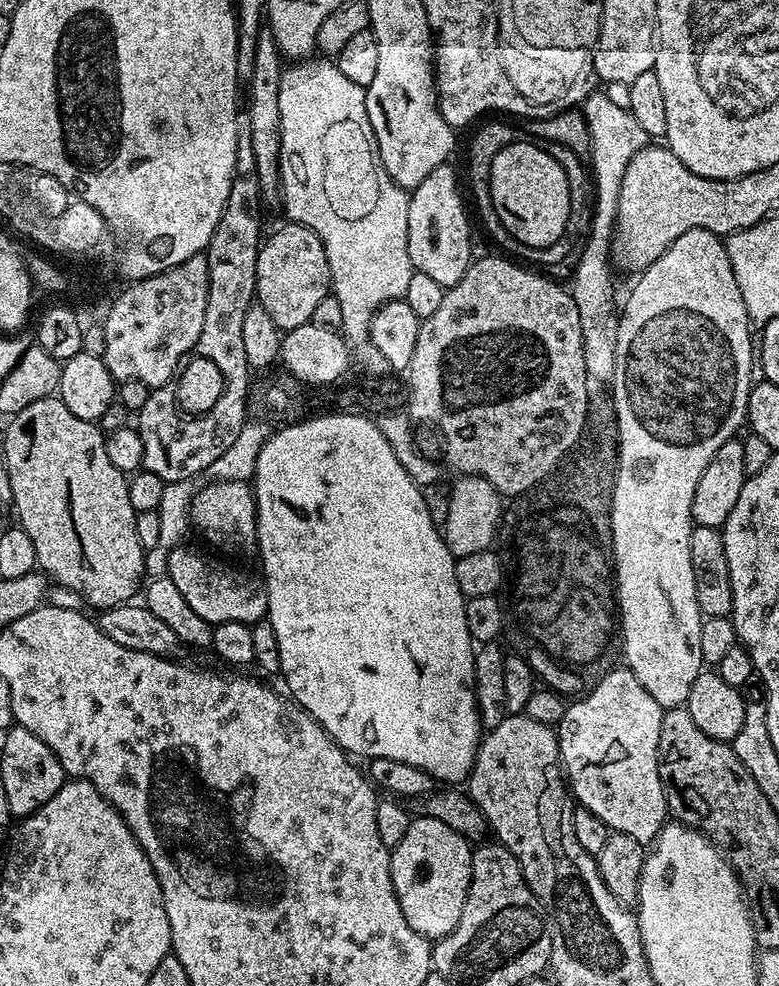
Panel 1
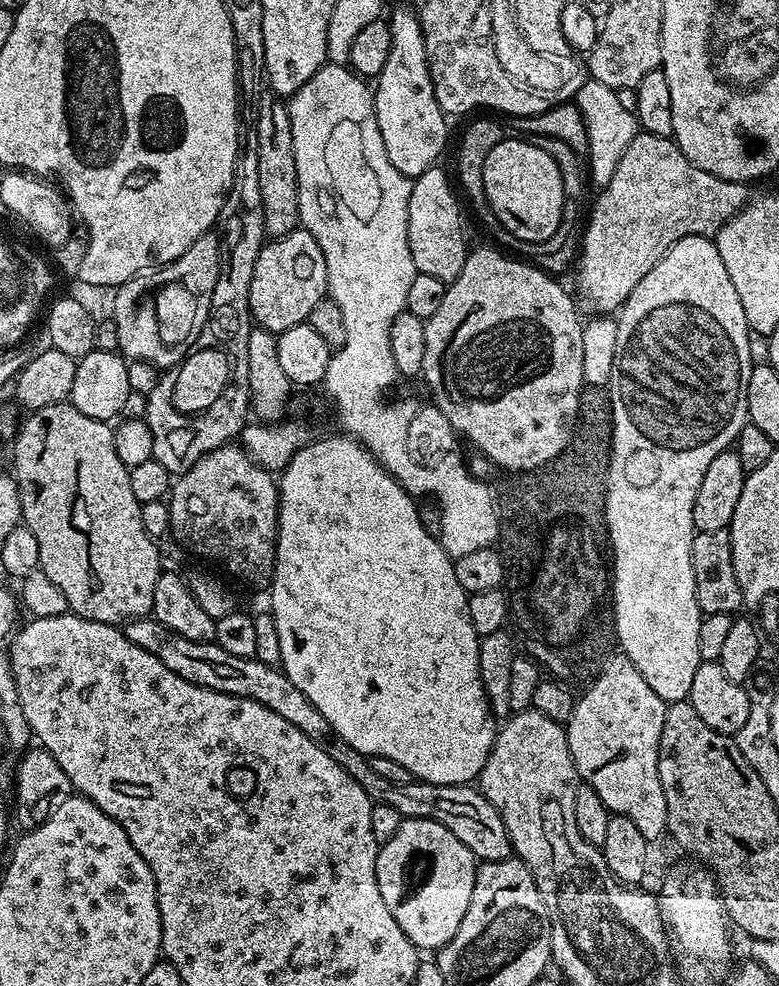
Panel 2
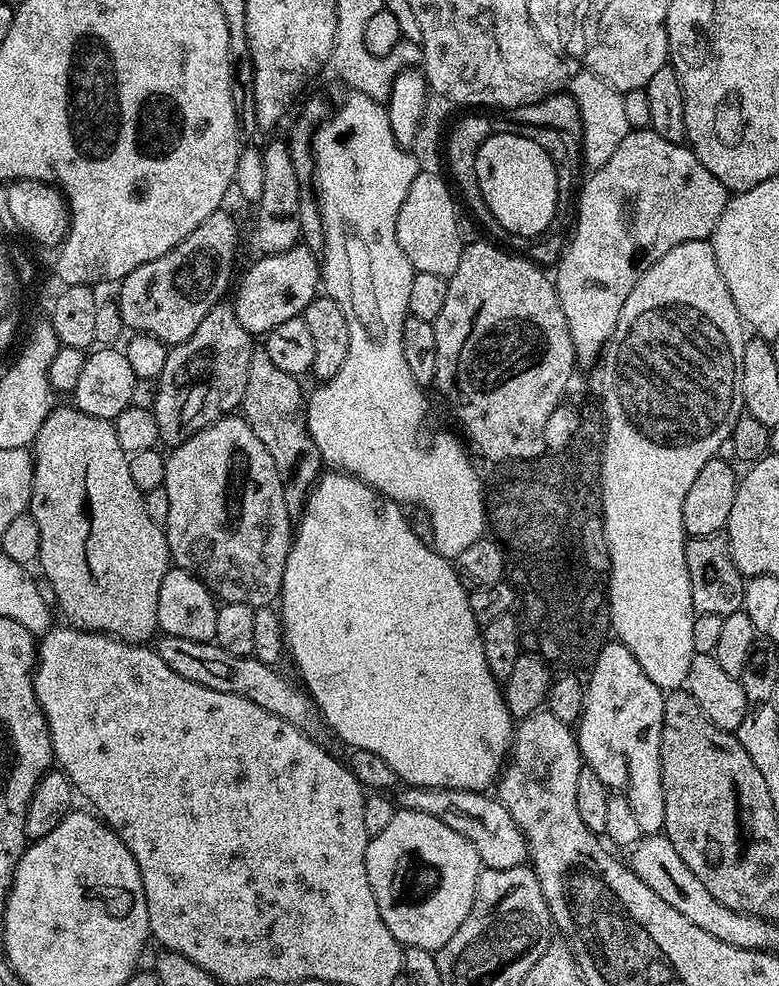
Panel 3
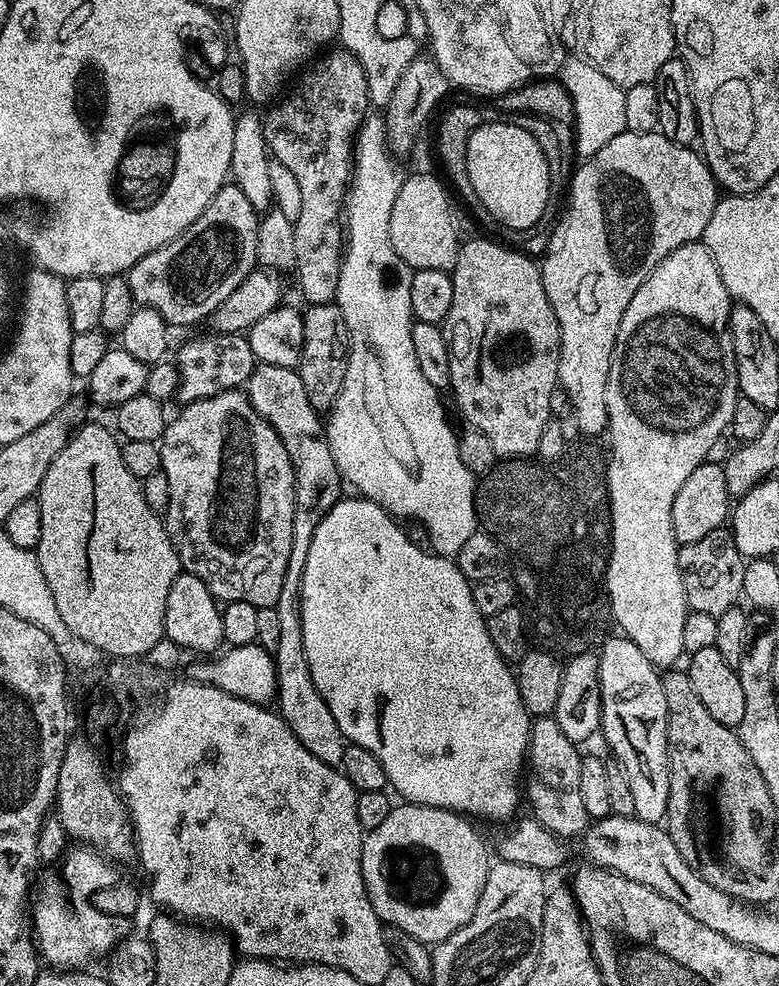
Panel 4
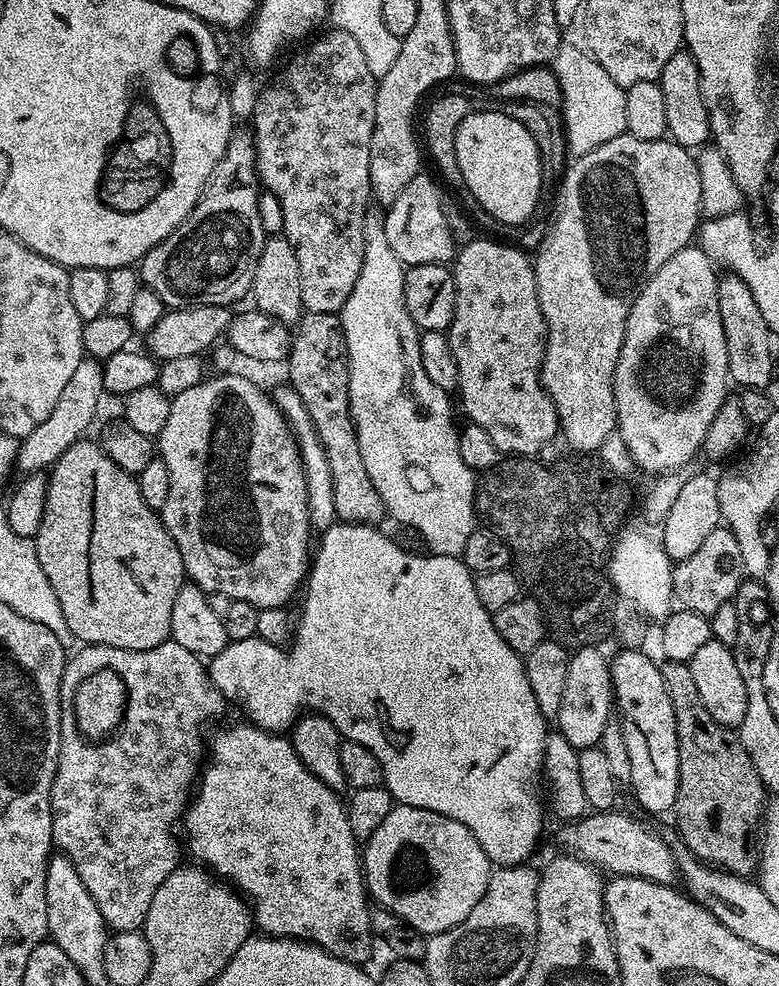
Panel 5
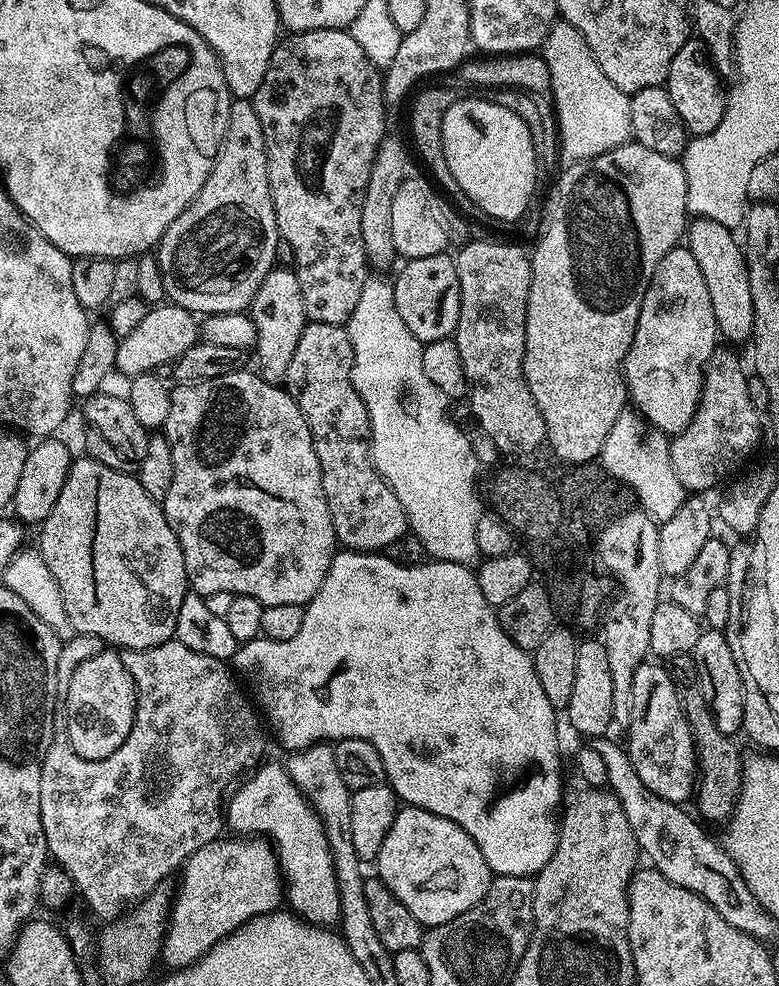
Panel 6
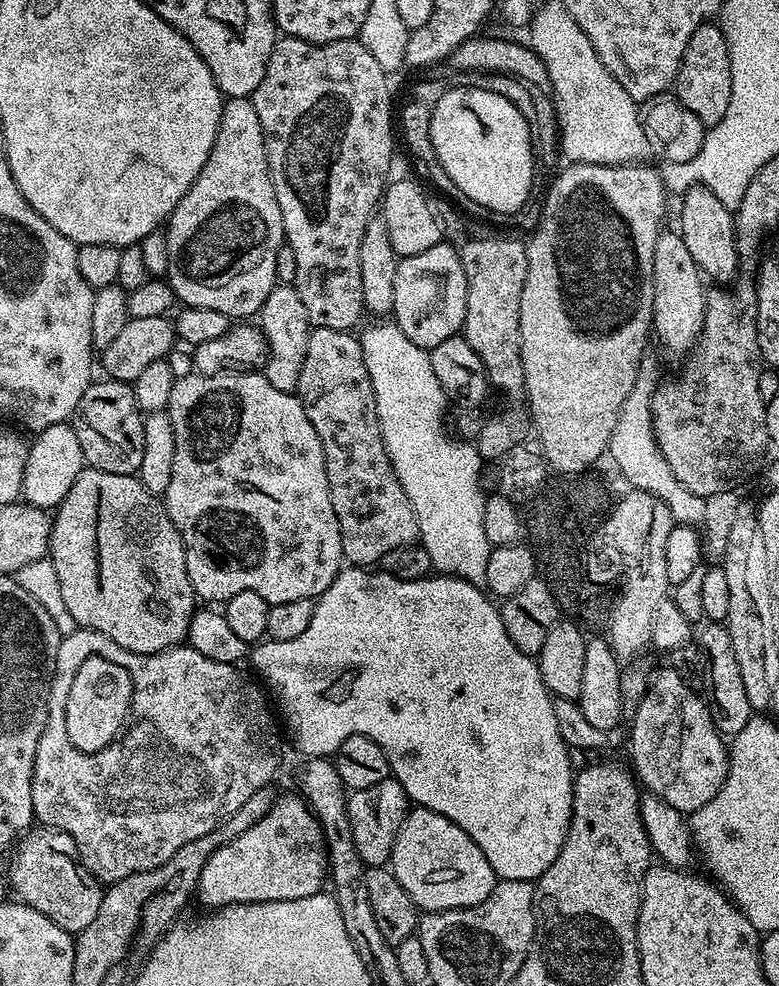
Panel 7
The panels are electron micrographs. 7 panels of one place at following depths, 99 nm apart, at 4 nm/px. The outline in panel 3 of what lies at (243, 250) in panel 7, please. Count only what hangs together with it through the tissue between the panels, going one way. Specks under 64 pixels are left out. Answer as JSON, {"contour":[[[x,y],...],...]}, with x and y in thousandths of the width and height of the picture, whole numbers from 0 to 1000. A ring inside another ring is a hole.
{"contour":[[[284,213],[270,217],[270,221],[264,221],[264,225],[259,225],[259,229],[249,233],[249,237],[234,241],[234,245],[223,249],[223,254],[208,258],[208,262],[198,262],[198,266],[177,270],[151,288],[151,307],[160,334],[175,339],[196,341],[217,351],[239,347],[244,339],[254,335],[259,323],[264,323],[272,311],[289,303],[288,295],[291,294],[293,287],[294,292],[299,287],[298,271],[303,268],[303,251],[307,247],[308,235],[303,232],[302,221],[291,213]]]}

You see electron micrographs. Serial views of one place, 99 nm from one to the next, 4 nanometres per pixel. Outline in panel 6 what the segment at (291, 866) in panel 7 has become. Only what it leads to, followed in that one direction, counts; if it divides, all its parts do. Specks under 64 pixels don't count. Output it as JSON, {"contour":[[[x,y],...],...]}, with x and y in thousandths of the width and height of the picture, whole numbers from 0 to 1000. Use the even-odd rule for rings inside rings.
{"contour":[[[279,850],[271,852],[264,858],[254,860],[252,864],[237,874],[231,888],[231,902],[227,900],[223,905],[221,920],[216,926],[216,940],[211,944],[211,954],[208,956],[208,974],[217,979],[217,983],[243,982],[249,975],[259,973],[281,953],[288,953],[300,943],[309,941],[317,933],[325,933],[332,929],[339,929],[344,925],[356,924],[361,920],[362,914],[367,909],[367,902],[359,883],[359,877],[354,871],[354,865],[347,859],[345,853],[339,850],[298,850],[303,852],[288,852],[289,850]]]}

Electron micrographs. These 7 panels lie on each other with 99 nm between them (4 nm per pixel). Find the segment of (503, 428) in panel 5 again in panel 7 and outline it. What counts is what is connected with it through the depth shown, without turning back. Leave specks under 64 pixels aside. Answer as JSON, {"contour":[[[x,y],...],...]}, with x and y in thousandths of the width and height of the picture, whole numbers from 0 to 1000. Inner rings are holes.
{"contour":[[[621,239],[617,243],[611,241],[602,241],[596,247],[589,248],[591,265],[593,266],[593,274],[598,278],[598,323],[596,324],[596,331],[593,340],[598,347],[603,347],[603,351],[608,351],[608,355],[614,359],[614,363],[619,363],[619,371],[626,380],[628,390],[633,395],[637,394],[642,398],[648,398],[650,401],[657,402],[671,399],[673,396],[673,376],[670,375],[670,339],[668,338],[668,307],[670,306],[670,290],[675,286],[675,274],[678,273],[678,254],[674,244],[651,243],[647,239]]]}

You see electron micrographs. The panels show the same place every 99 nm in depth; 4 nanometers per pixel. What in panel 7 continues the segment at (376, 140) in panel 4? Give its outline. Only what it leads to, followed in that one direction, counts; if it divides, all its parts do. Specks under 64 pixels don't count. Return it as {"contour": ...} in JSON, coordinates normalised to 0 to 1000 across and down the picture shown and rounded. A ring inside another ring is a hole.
{"contour":[[[506,327],[483,328],[488,329],[475,330],[467,338],[461,338],[460,344],[465,351],[465,359],[470,363],[470,371],[472,372],[475,387],[480,396],[483,419],[485,420],[485,428],[488,429],[490,448],[496,452],[496,460],[506,473],[506,481],[511,485],[511,489],[516,493],[521,505],[526,505],[526,513],[537,525],[537,538],[539,539],[537,545],[538,551],[551,562],[555,575],[561,581],[573,584],[592,584],[593,587],[601,588],[605,592],[620,593],[621,587],[624,586],[624,570],[629,566],[633,553],[628,552],[624,546],[624,538],[621,537],[621,510],[619,509],[619,501],[614,495],[614,489],[617,486],[616,476],[619,474],[619,466],[612,458],[610,449],[601,448],[601,450],[594,450],[591,446],[579,446],[579,444],[570,439],[570,410],[573,411],[573,403],[567,391],[562,387],[562,383],[557,383],[557,371],[555,370],[553,360],[551,360],[546,354],[531,351],[531,347],[526,347],[526,343],[521,343],[521,339],[516,339],[516,335]]]}

